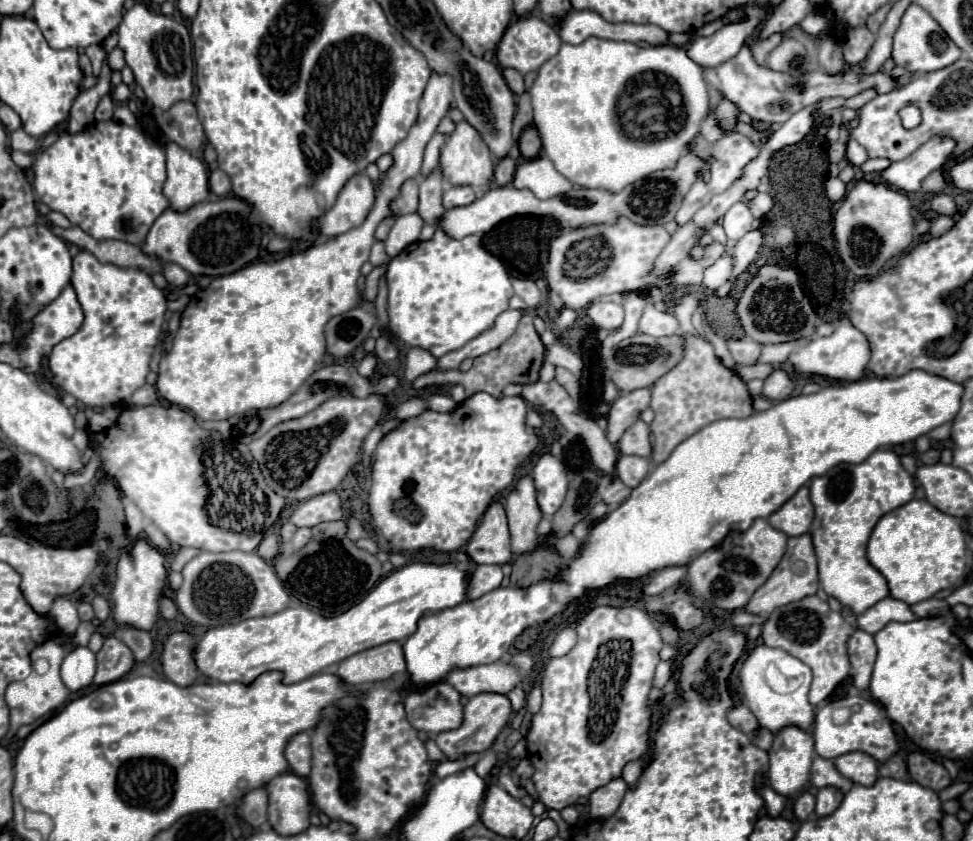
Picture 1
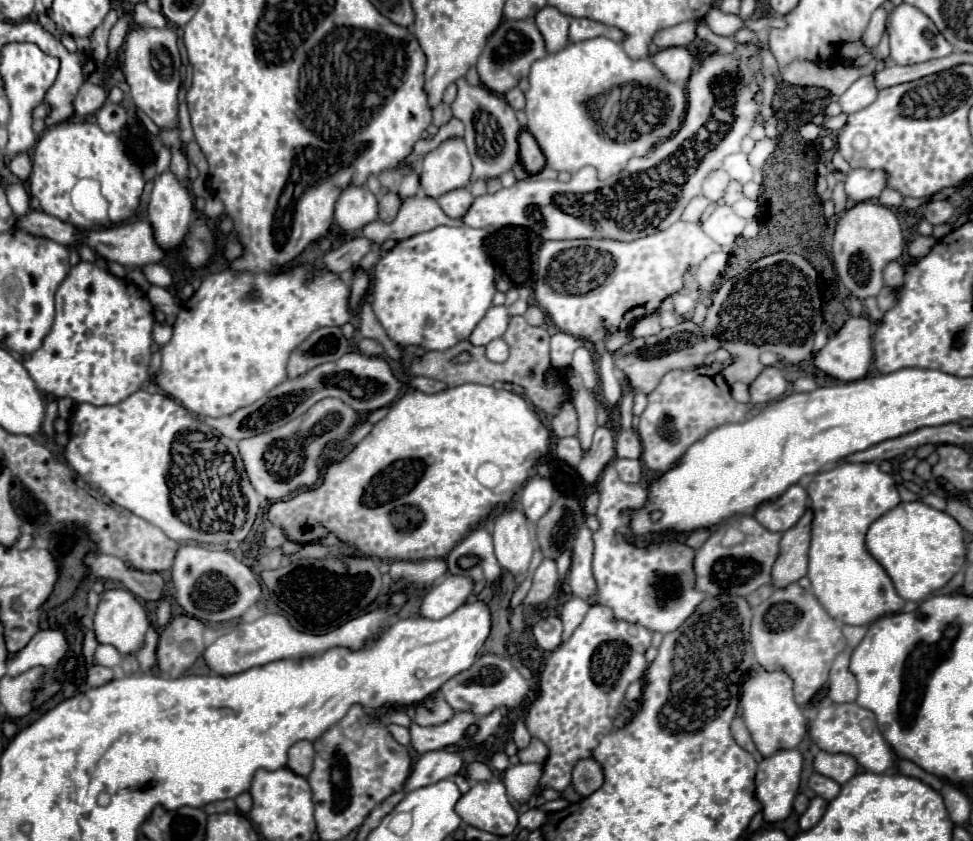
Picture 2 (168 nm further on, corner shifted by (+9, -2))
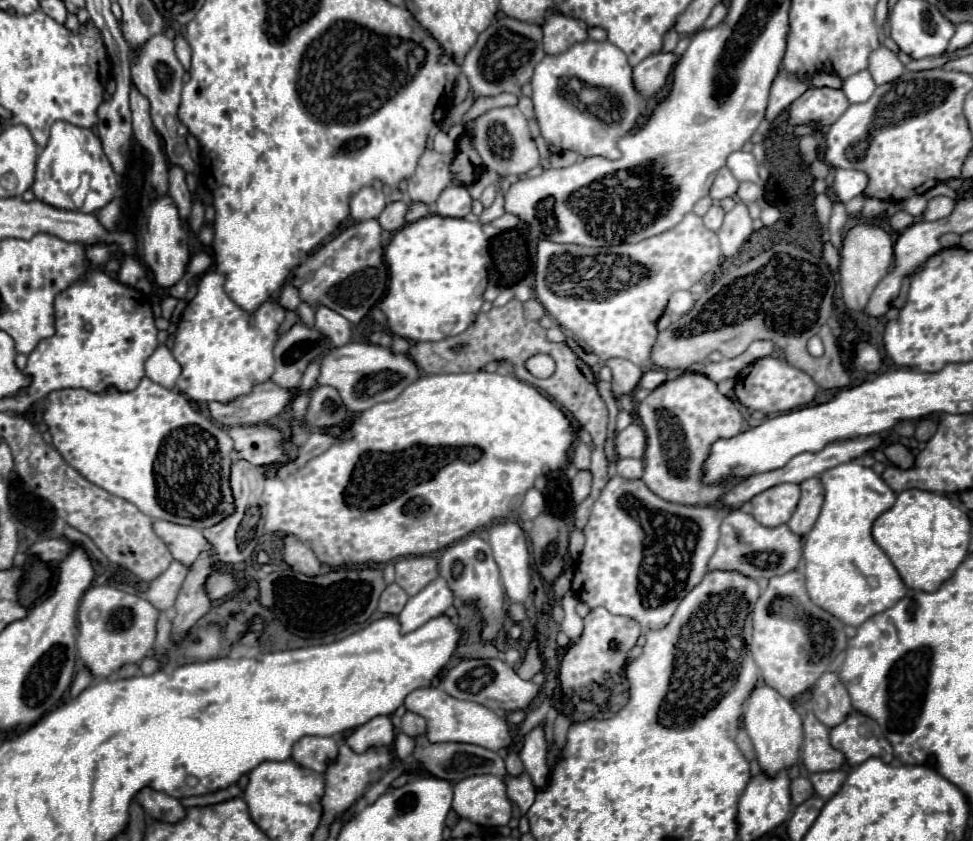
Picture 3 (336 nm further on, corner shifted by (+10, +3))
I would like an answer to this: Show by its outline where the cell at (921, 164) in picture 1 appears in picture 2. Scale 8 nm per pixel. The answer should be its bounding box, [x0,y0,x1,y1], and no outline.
[836,168,888,202]

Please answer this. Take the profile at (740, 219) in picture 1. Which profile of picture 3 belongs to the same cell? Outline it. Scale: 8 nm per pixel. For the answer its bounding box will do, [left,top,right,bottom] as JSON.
[703,205,723,231]

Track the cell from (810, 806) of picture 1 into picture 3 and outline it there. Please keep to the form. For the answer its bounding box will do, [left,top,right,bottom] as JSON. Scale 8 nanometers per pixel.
[791,777,813,805]

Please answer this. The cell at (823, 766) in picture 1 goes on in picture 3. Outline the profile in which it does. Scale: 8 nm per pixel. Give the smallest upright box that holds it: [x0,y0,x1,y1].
[809,769,847,801]

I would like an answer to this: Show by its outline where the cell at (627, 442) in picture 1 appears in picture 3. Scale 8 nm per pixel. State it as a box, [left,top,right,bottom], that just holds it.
[615,423,645,457]

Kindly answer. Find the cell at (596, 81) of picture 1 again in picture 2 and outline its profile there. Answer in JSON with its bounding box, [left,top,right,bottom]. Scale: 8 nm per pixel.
[524,38,688,178]

